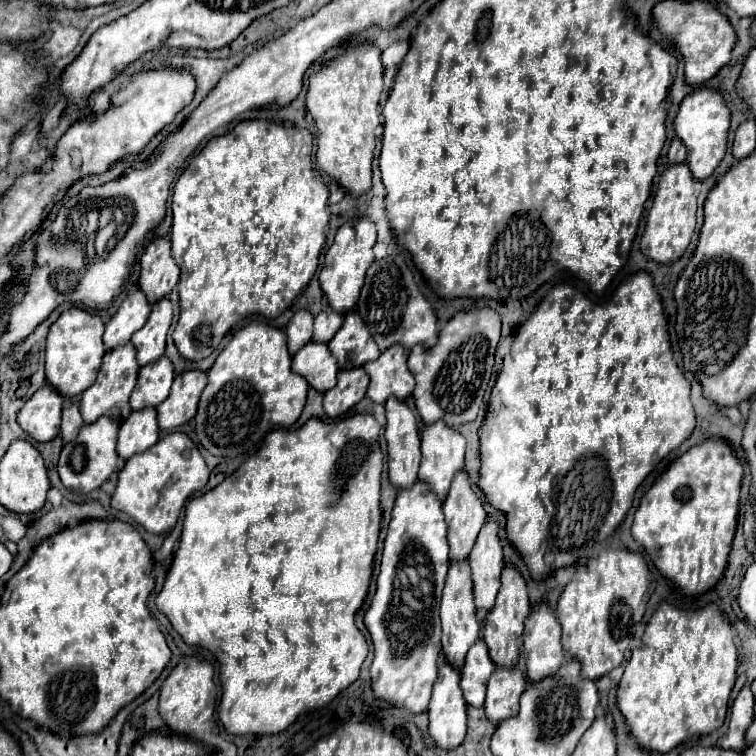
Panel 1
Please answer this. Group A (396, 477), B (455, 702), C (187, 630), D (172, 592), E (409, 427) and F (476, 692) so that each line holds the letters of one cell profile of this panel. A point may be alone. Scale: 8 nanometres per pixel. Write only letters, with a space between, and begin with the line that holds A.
A E
B
C D
F

